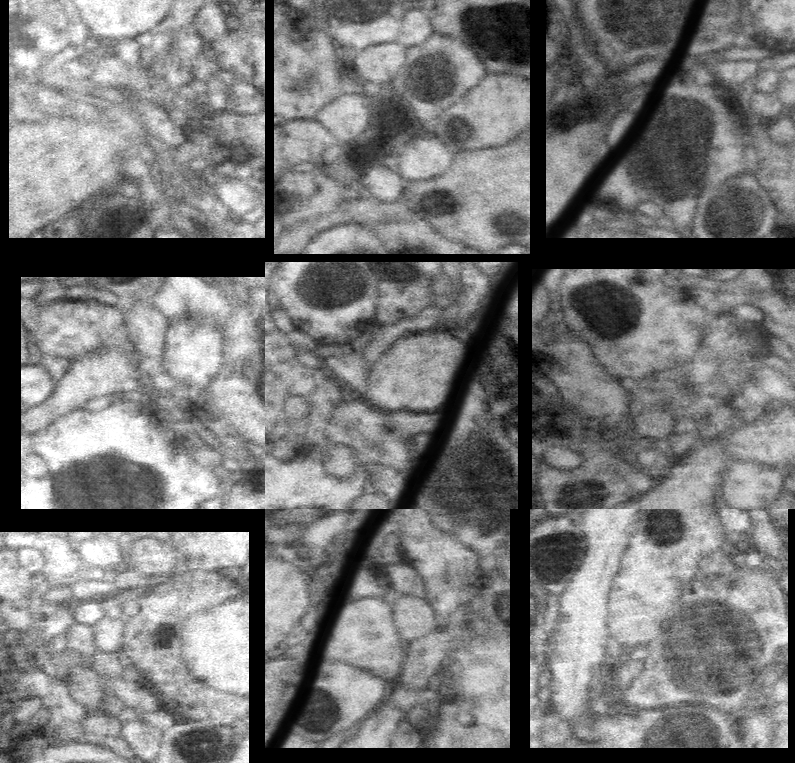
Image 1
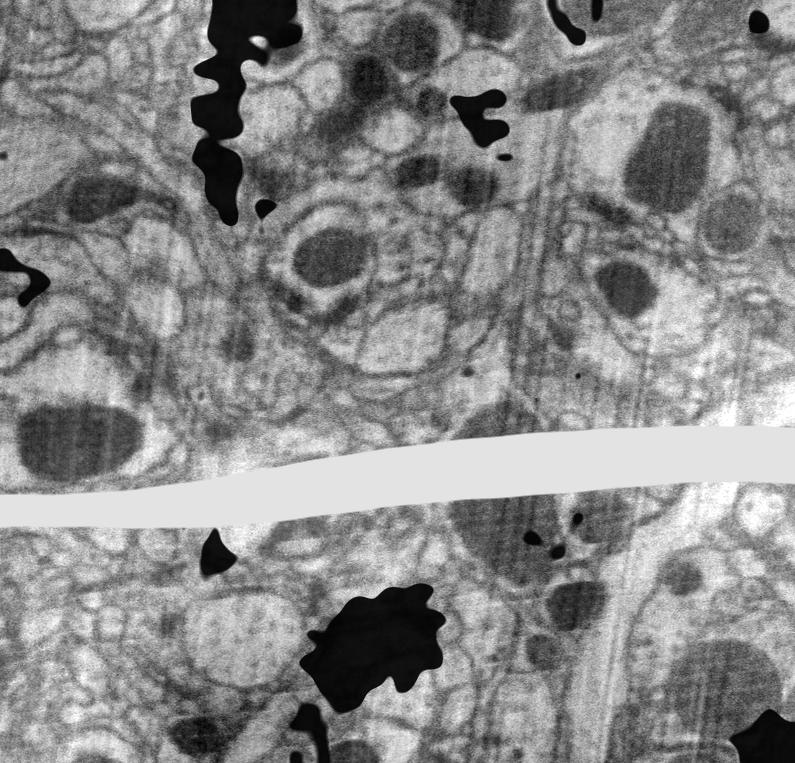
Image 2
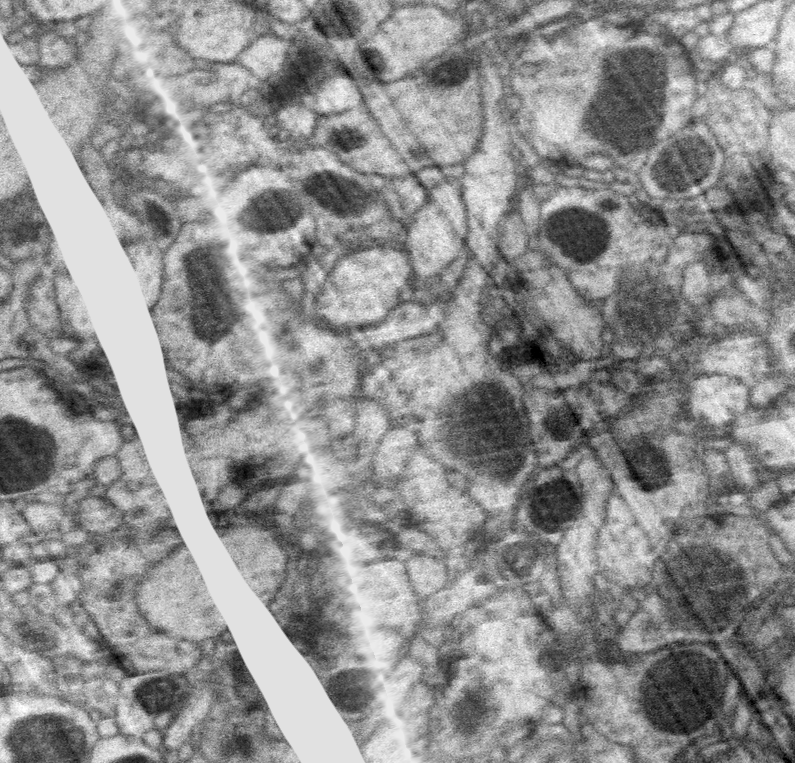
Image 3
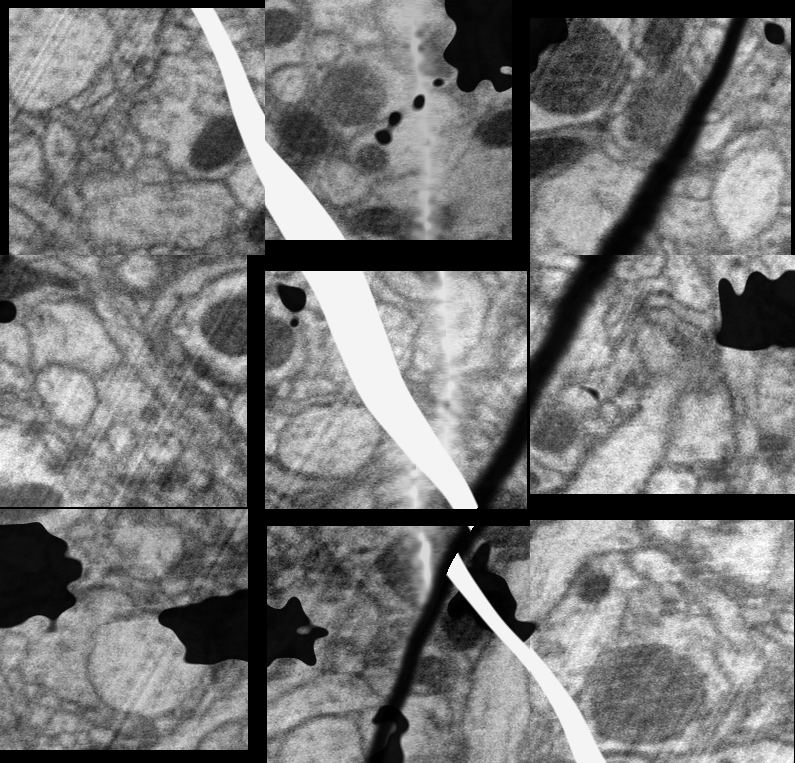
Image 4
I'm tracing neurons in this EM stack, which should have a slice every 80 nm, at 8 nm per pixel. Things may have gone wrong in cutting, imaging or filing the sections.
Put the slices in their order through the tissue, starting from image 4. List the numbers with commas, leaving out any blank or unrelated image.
4, 2, 1, 3

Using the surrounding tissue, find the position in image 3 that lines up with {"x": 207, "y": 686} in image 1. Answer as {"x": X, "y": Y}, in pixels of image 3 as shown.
{"x": 157, "y": 637}

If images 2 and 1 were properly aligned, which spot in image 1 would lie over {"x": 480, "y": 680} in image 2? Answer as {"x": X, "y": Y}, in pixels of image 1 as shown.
{"x": 441, "y": 634}

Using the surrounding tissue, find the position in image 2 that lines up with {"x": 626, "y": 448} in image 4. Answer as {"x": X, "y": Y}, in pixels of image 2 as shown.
{"x": 715, "y": 419}

